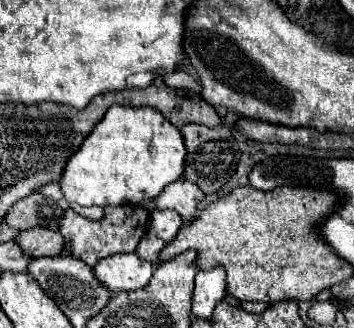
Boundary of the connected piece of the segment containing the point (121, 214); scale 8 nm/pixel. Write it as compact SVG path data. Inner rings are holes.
M105 206L101 220L89 220L71 208L63 212L59 232L67 240L69 254L81 258L85 264L95 266L99 260L119 254L119 252L135 252L135 246L145 236L145 228L149 224L149 212L143 206Z

